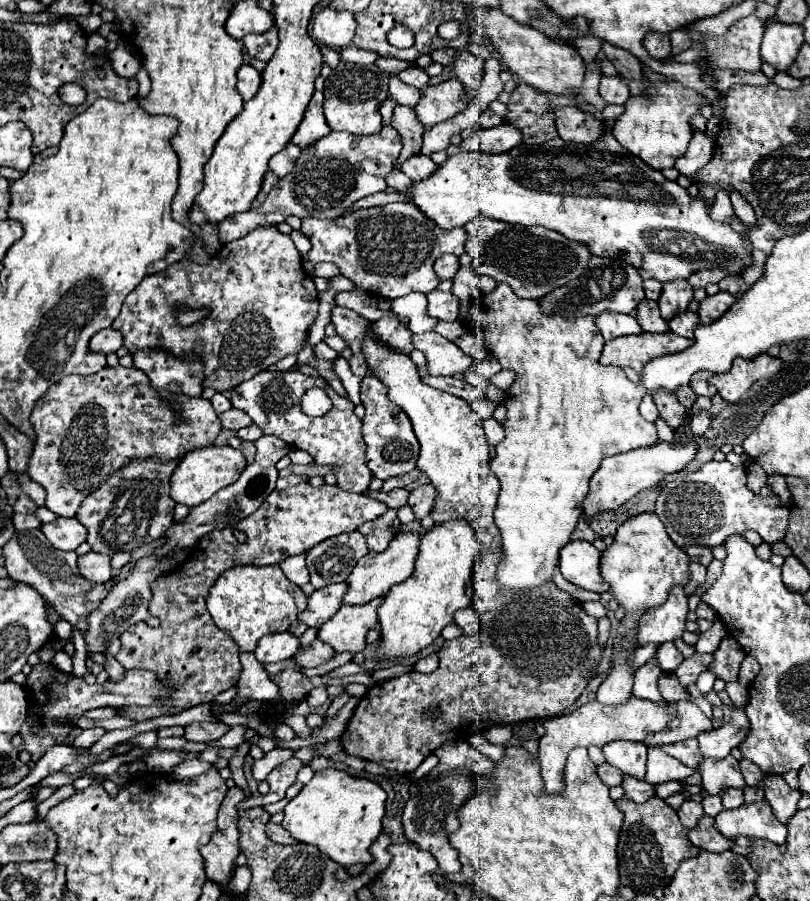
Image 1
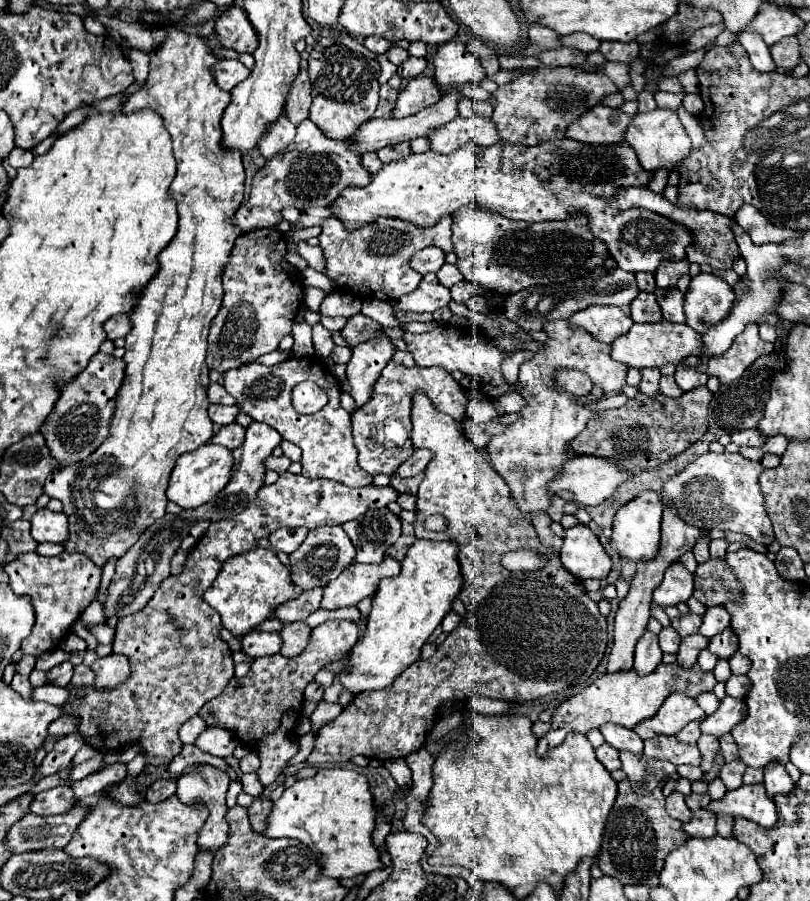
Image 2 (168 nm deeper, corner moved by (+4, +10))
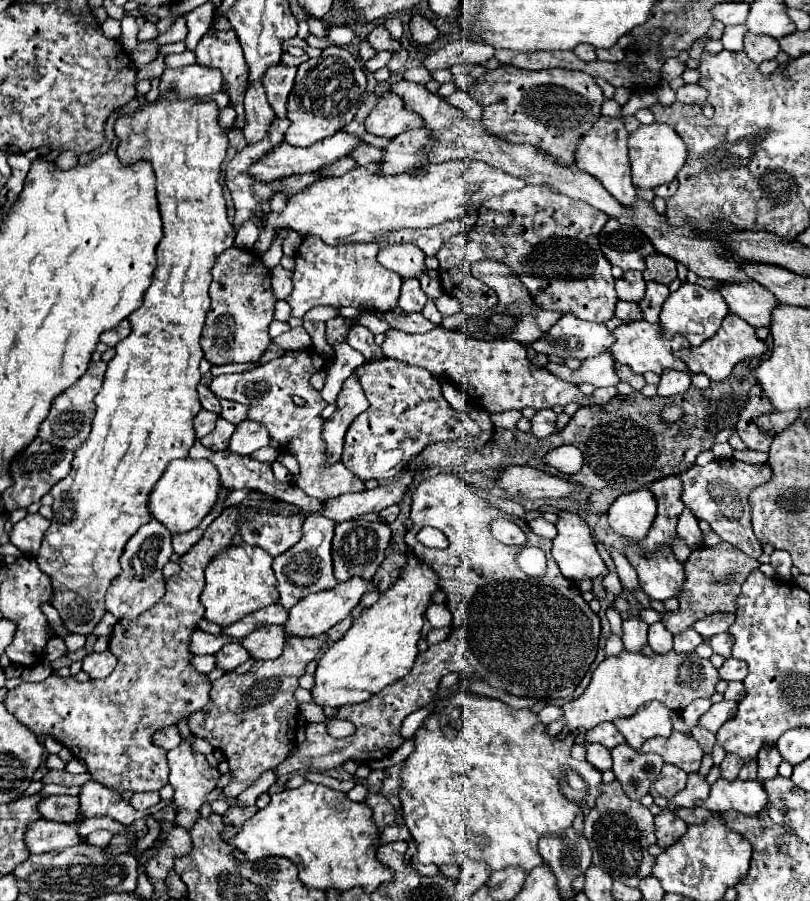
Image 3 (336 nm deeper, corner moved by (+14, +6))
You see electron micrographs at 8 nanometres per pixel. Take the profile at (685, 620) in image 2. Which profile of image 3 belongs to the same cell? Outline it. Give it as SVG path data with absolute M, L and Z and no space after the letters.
M720 543L712 549L700 547L690 553L688 561L684 563L685 581L682 591L678 595L680 609L674 613L664 613L662 623L672 633L678 635L686 629L690 629L698 619L712 615L712 613L736 613L736 599L740 595L742 583L746 581L748 573L752 569L760 567L760 563L748 555L744 555L740 549L728 543Z

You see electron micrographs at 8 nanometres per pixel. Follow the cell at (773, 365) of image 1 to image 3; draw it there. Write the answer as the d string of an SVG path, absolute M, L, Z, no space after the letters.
M728 315L718 333L708 339L706 343L698 345L698 347L688 347L688 349L682 349L676 357L682 357L688 365L688 371L690 373L704 373L710 377L710 381L724 381L736 363L744 361L744 359L750 359L750 357L762 357L766 353L766 345L764 341L758 341L756 335L754 335L754 327L748 325L744 319L740 319L738 315Z

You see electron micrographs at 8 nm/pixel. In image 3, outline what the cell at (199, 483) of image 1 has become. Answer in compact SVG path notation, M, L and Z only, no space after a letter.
M190 457L174 459L166 467L164 477L154 485L148 507L152 517L164 523L170 529L170 533L186 533L198 527L198 523L208 515L208 511L214 507L218 499L218 491L218 471L214 469L214 465L210 465L210 461Z

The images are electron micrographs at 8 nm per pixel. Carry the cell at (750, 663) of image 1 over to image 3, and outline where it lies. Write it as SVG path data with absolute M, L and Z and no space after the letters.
M726 659L724 665L718 669L720 671L720 679L724 681L744 681L744 677L748 675L748 665L740 659Z

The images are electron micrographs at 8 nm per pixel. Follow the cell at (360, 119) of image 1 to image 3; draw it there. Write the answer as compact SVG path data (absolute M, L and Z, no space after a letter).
M326 47L320 57L308 59L298 65L294 89L288 99L288 119L292 121L286 131L286 143L310 147L324 137L344 129L354 117L366 91L366 75L358 59L342 47Z

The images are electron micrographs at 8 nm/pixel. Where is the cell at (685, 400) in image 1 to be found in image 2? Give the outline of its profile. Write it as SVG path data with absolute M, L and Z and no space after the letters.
M662 377L660 379L660 393L666 397L680 397L684 391L680 387L676 387L674 377Z

